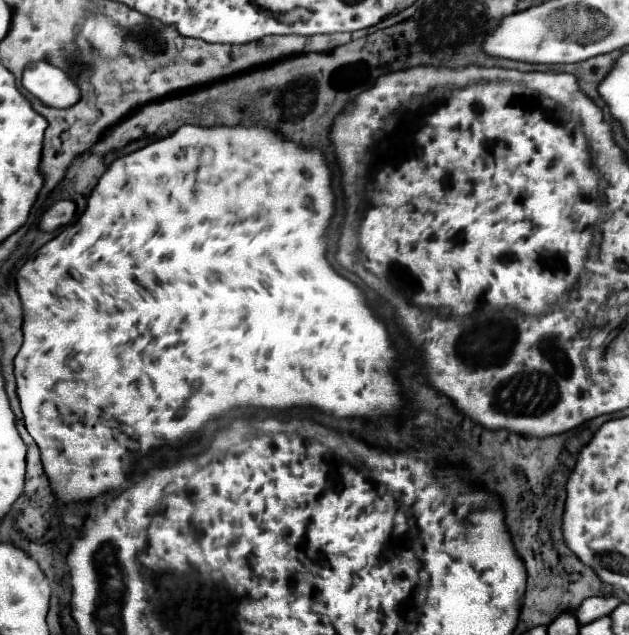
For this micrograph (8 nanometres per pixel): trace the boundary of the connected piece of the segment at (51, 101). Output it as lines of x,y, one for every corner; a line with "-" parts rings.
38,61
26,67
22,85
48,107
66,109
80,101
80,87
60,67

